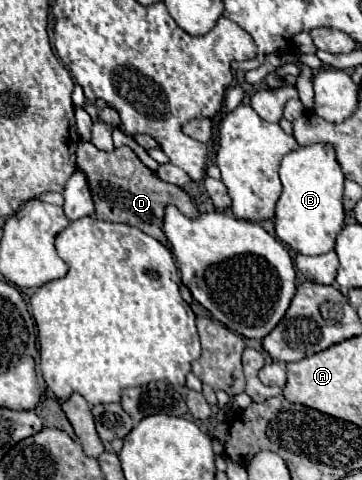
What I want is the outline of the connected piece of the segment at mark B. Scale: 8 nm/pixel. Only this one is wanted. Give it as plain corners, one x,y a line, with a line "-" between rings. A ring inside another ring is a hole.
306,145
290,151
280,165
282,195
276,203
276,237
302,255
322,255
334,249
336,235
344,225
344,173
336,161
332,145

